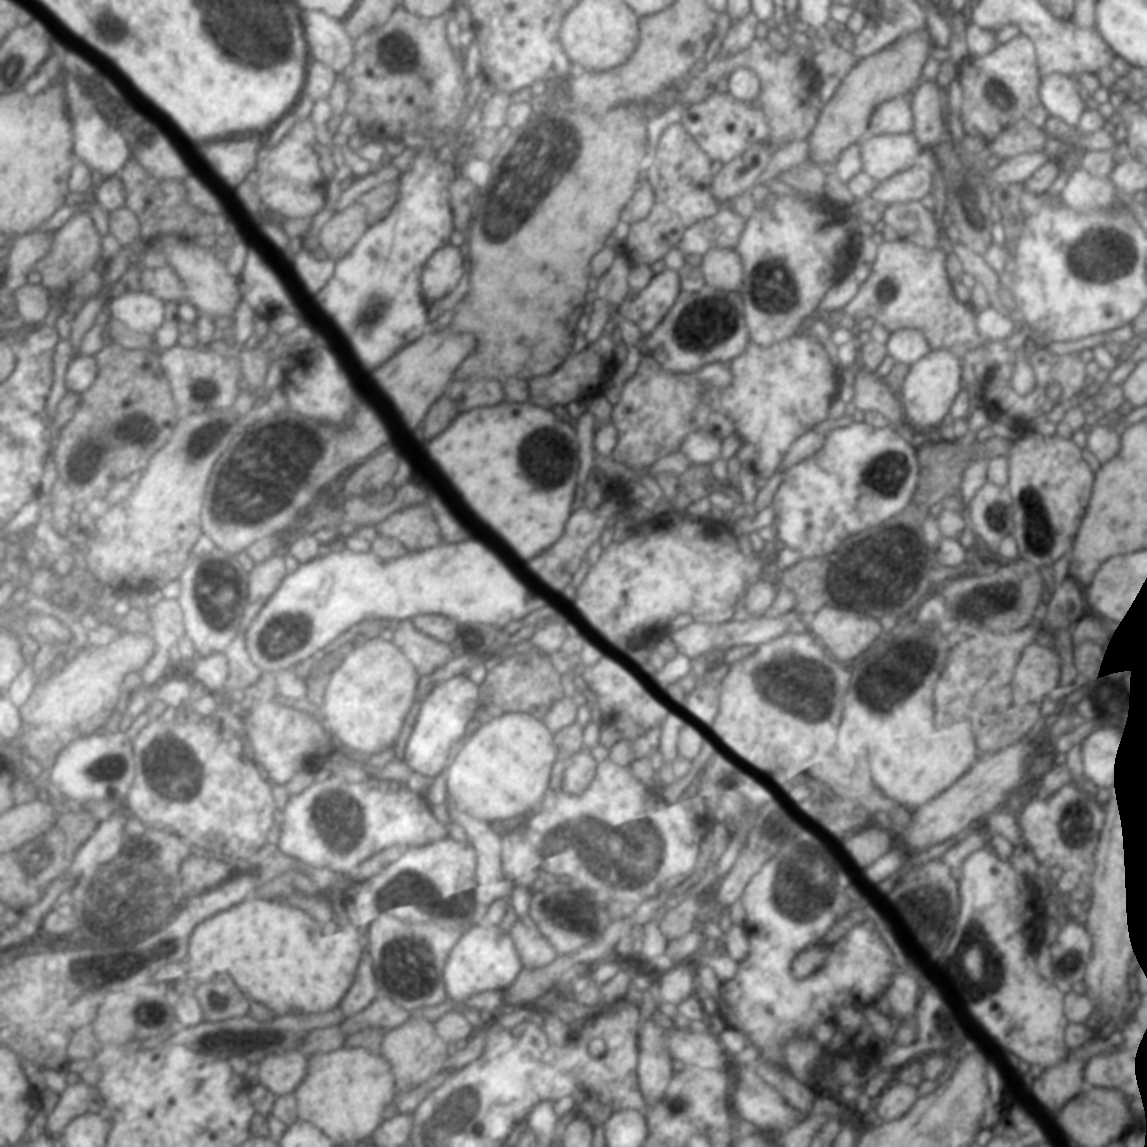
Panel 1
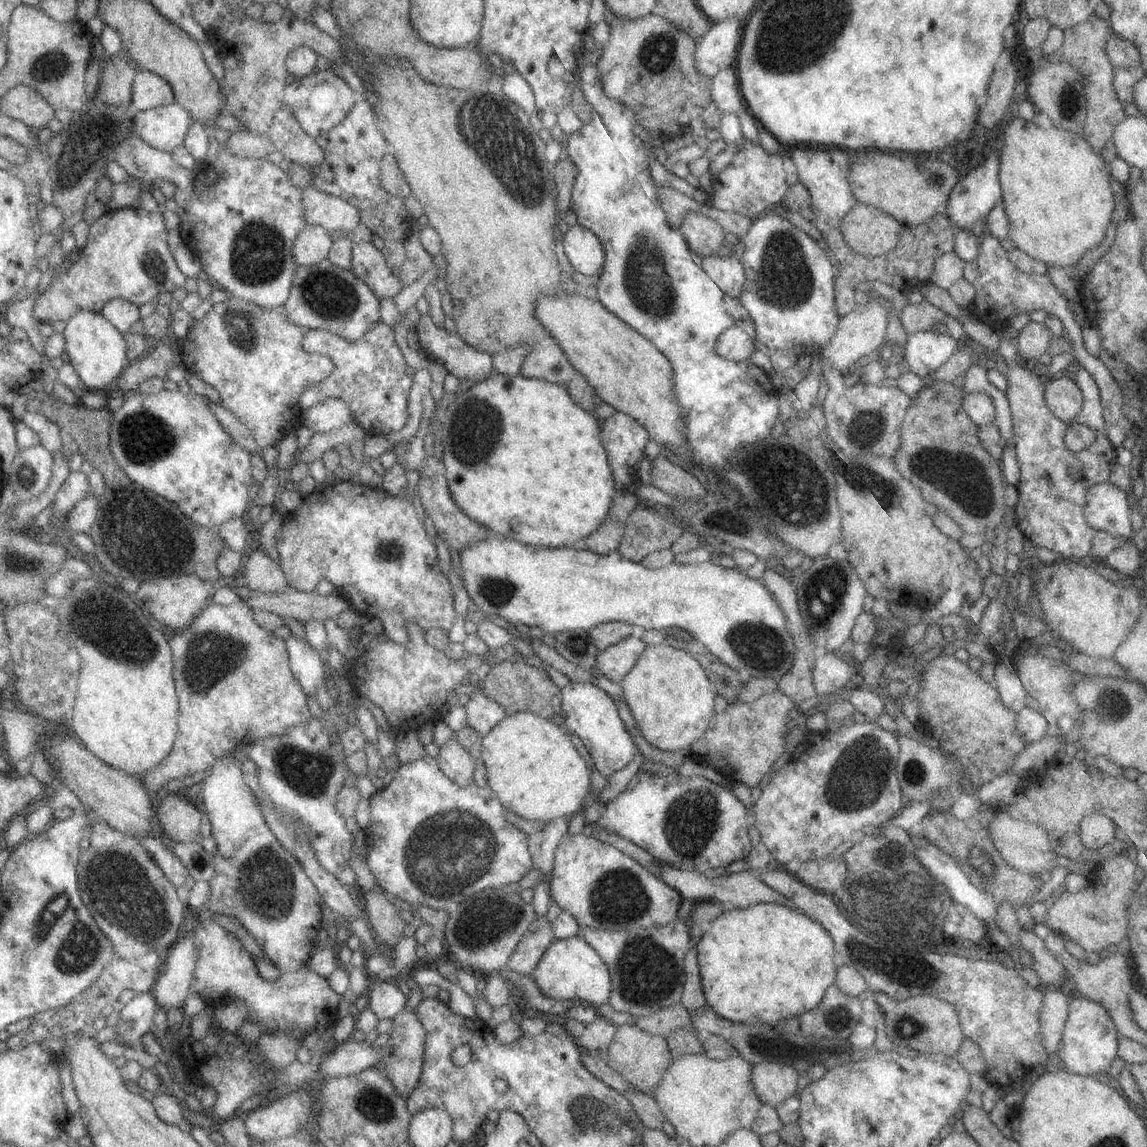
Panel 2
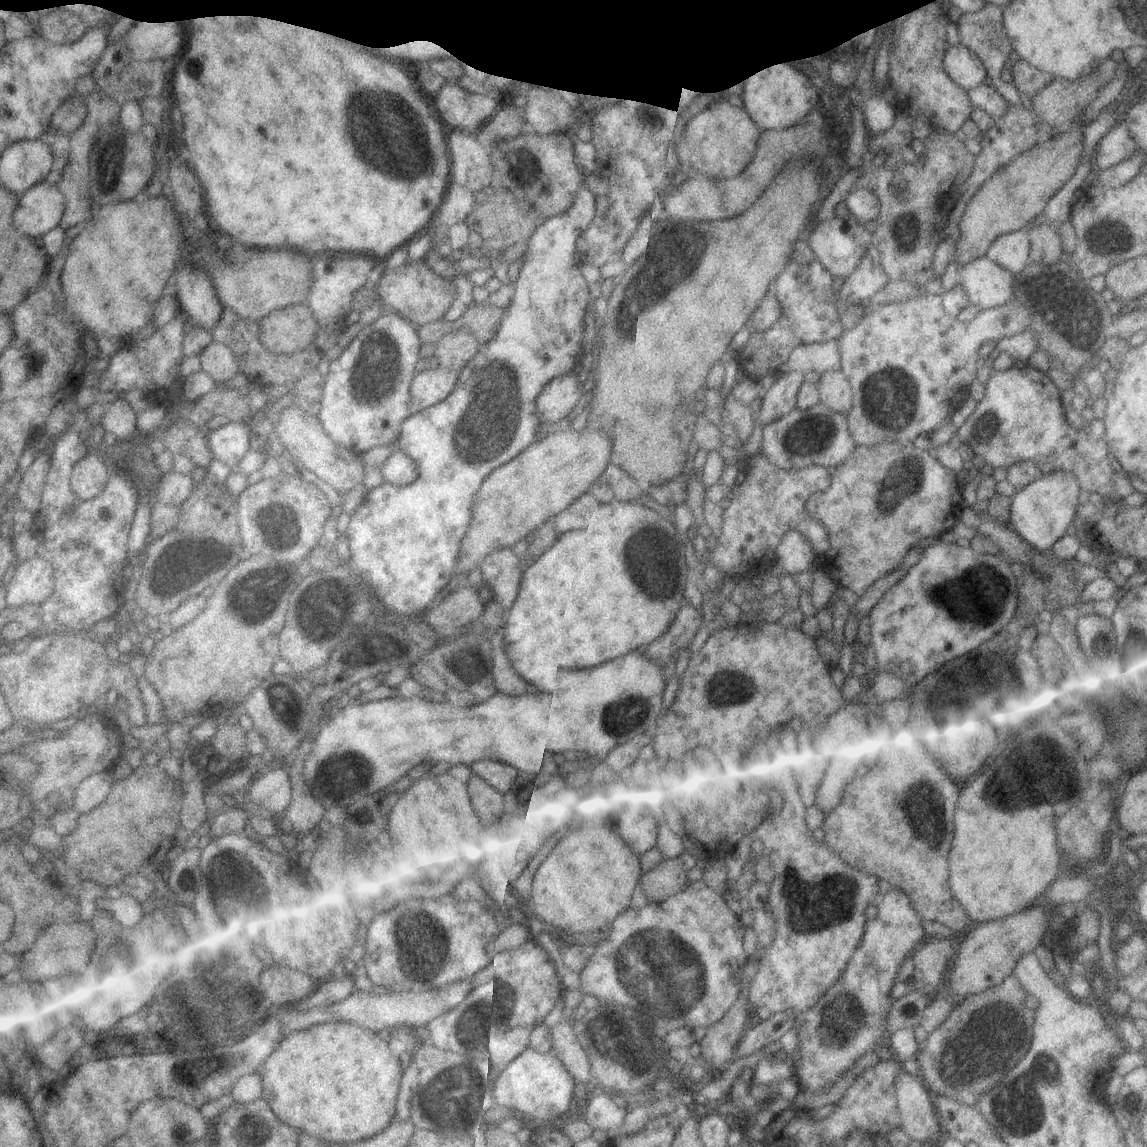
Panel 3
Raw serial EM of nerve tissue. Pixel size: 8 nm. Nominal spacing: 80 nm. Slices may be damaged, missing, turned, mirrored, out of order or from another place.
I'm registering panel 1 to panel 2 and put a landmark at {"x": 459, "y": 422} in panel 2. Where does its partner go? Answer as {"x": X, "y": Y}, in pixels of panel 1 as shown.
{"x": 559, "y": 451}

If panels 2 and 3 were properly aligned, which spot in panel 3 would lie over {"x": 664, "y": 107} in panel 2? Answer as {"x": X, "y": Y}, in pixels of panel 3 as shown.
{"x": 512, "y": 223}

